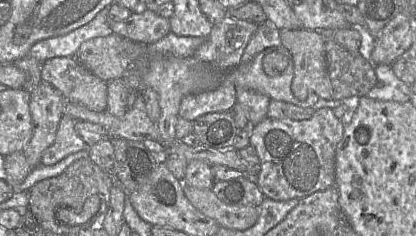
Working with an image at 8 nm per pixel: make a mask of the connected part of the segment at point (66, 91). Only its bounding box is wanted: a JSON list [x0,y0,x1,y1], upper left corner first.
[41,56,108,112]

